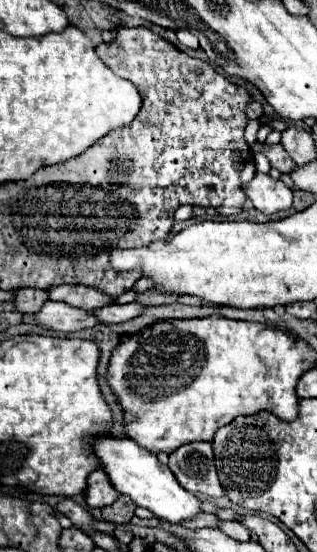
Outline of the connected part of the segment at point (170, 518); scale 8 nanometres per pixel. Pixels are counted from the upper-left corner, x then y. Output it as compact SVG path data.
M99 436L91 442L91 448L93 448L93 454L101 460L101 468L109 476L113 488L119 494L129 496L137 506L143 506L143 508L151 510L153 514L157 514L161 520L179 524L183 520L193 518L197 512L201 512L201 508L199 508L201 500L195 494L183 490L179 486L179 482L175 480L173 472L165 464L161 464L153 452L145 450L137 442L133 442L129 438Z

